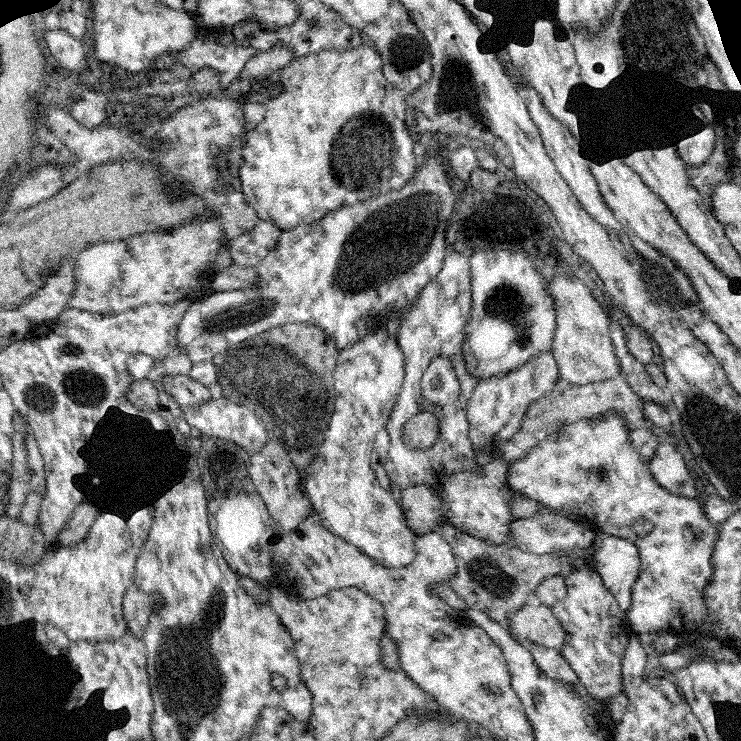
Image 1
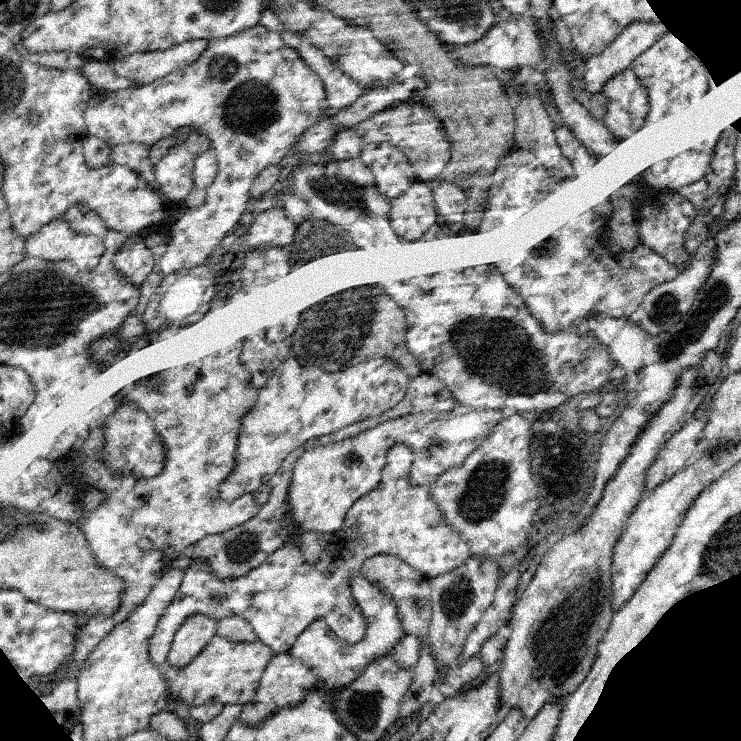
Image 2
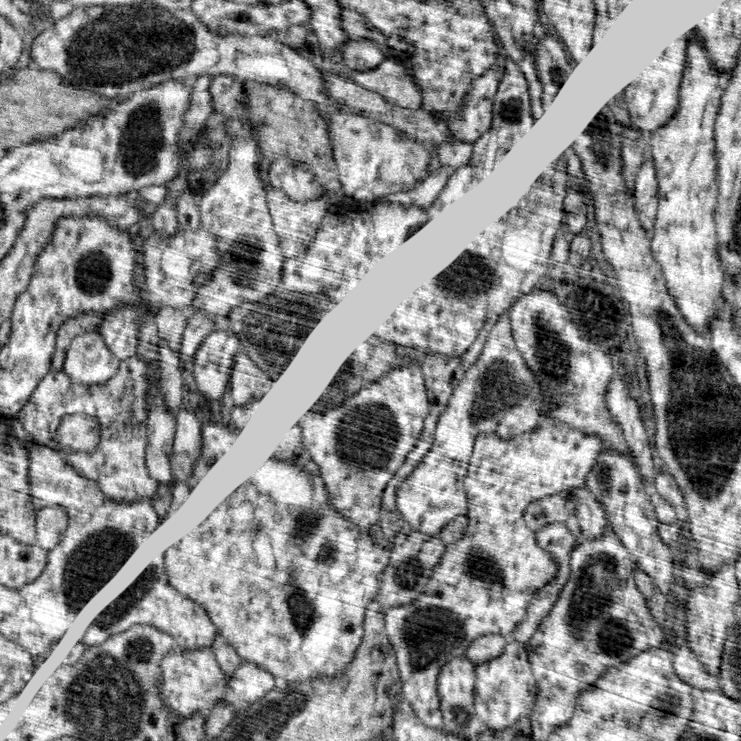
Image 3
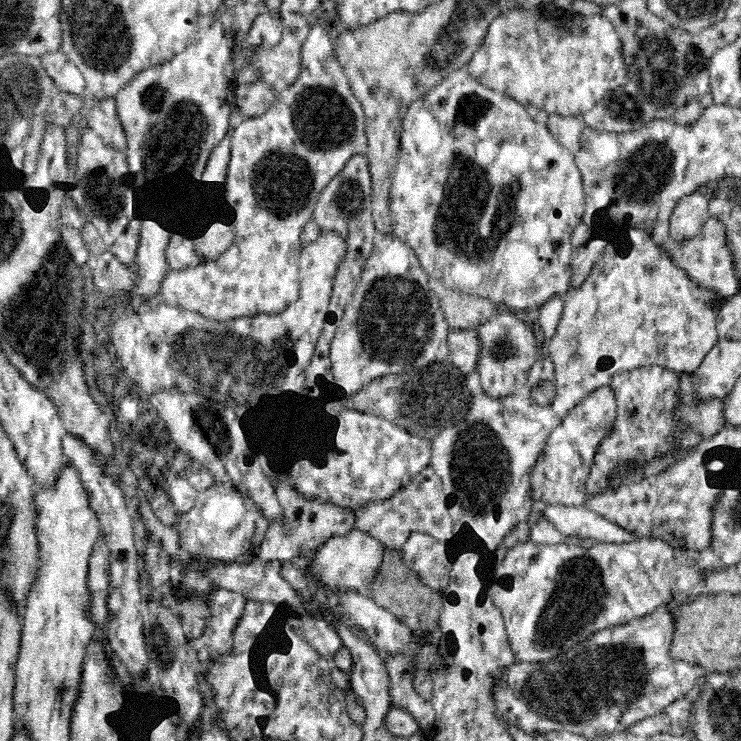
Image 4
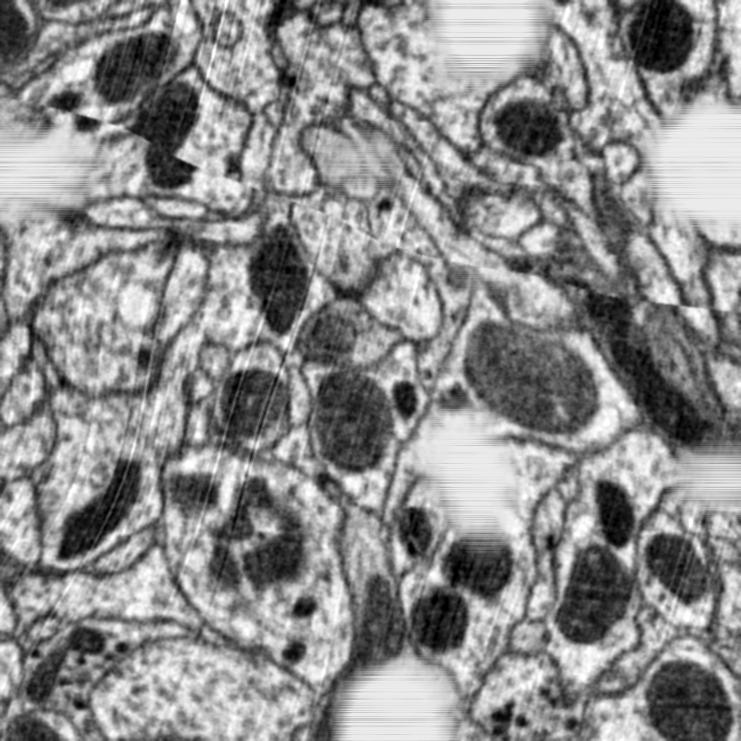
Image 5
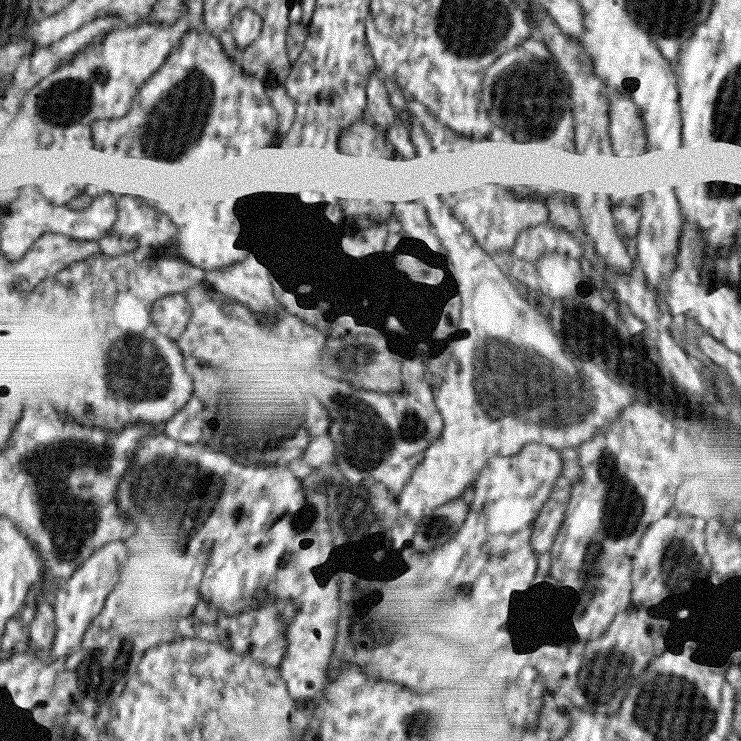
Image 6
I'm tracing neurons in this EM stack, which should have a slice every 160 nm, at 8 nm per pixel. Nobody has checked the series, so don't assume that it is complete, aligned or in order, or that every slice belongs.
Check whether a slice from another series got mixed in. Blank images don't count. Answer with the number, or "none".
none

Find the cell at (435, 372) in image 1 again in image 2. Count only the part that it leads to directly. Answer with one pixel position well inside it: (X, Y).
(280, 598)

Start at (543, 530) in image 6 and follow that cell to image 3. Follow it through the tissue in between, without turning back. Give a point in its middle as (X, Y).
(560, 508)

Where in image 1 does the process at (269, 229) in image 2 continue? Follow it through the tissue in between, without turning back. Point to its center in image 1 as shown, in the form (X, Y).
(187, 393)

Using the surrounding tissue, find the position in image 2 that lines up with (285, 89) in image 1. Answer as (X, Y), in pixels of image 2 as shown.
(617, 199)

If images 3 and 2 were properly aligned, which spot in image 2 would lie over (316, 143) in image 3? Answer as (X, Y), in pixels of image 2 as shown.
(494, 181)

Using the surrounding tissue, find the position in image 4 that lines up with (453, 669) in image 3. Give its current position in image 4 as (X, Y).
(302, 73)

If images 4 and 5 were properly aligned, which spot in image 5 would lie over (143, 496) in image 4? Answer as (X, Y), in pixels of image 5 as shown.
(568, 230)

